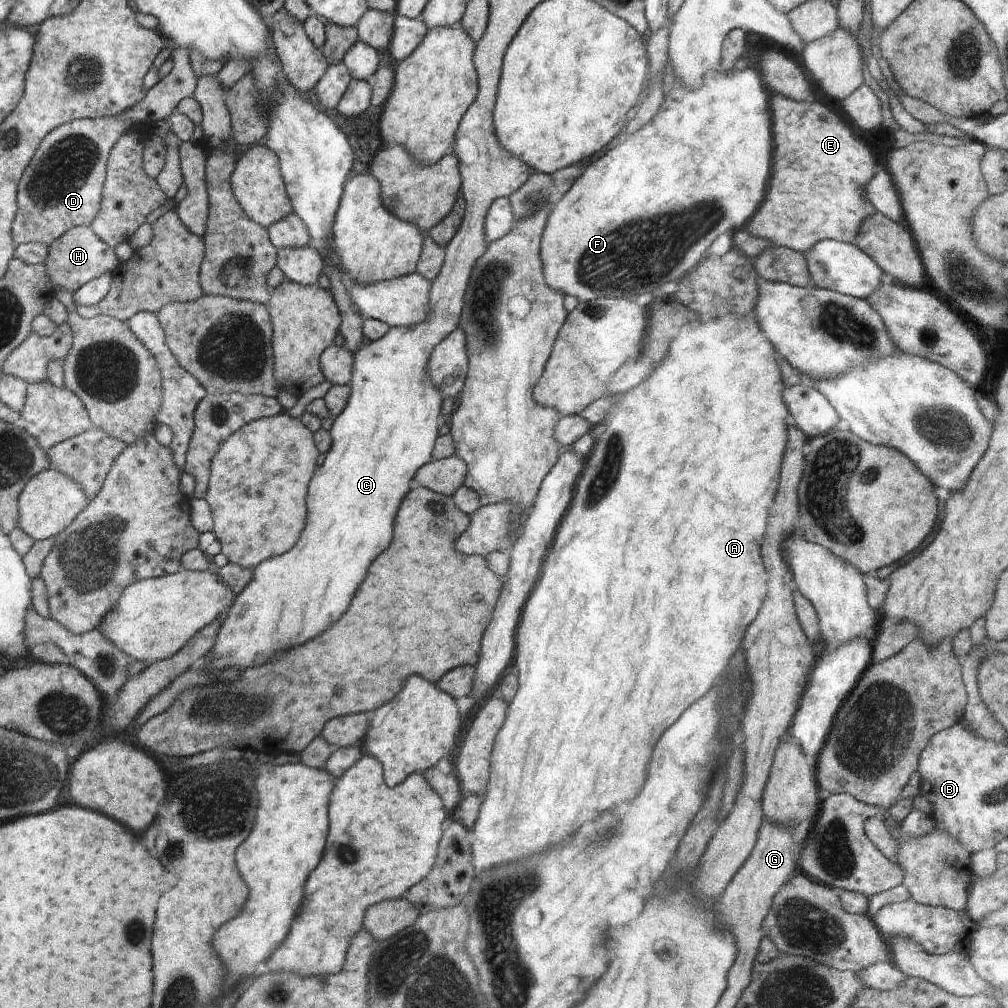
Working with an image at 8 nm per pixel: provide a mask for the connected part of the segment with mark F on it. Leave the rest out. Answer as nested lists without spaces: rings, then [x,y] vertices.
[[[746,68],[742,71],[731,71],[727,75],[725,71],[706,70],[706,75],[702,78],[702,86],[698,90],[686,88],[686,84],[675,78],[675,81],[664,96],[664,101],[660,104],[659,112],[646,126],[644,130],[640,128],[636,134],[630,134],[628,140],[624,140],[616,148],[608,150],[602,158],[592,162],[586,172],[582,174],[564,194],[553,208],[547,218],[541,242],[541,261],[543,275],[546,284],[554,290],[562,292],[565,296],[574,296],[576,300],[590,300],[598,297],[632,298],[644,292],[650,292],[654,288],[660,288],[662,284],[683,278],[704,258],[708,248],[718,236],[723,232],[745,228],[751,216],[758,210],[764,190],[766,190],[766,180],[768,180],[768,170],[770,170],[770,158],[772,158],[772,132],[770,132],[770,92],[763,83],[763,76],[760,70]]]

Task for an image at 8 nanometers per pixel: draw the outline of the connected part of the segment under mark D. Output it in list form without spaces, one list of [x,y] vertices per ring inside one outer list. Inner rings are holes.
[[[182,47],[171,48],[172,70],[161,80],[152,81],[152,84],[148,87],[147,95],[136,106],[130,107],[129,110],[122,112],[120,115],[73,120],[50,131],[40,141],[17,186],[17,211],[11,226],[12,240],[14,240],[16,247],[28,242],[40,242],[40,244],[49,245],[60,239],[71,228],[82,225],[89,227],[92,224],[92,220],[100,212],[107,160],[116,141],[131,127],[142,127],[160,119],[167,121],[172,111],[176,110],[177,104],[182,99],[191,97],[193,92],[196,91],[198,78],[190,64],[189,53],[188,50]]]

